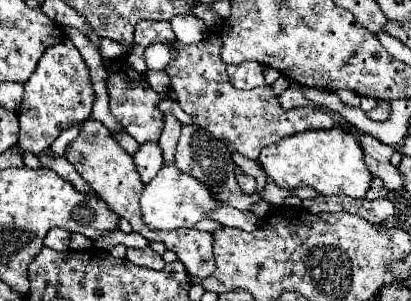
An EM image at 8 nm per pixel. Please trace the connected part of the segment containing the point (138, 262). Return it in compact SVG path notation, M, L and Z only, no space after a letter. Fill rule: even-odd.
M145 246L141 250L129 248L127 250L127 260L133 262L135 266L145 266L145 268L151 268L151 270L161 270L165 266L163 258L155 250L151 250L149 246Z

